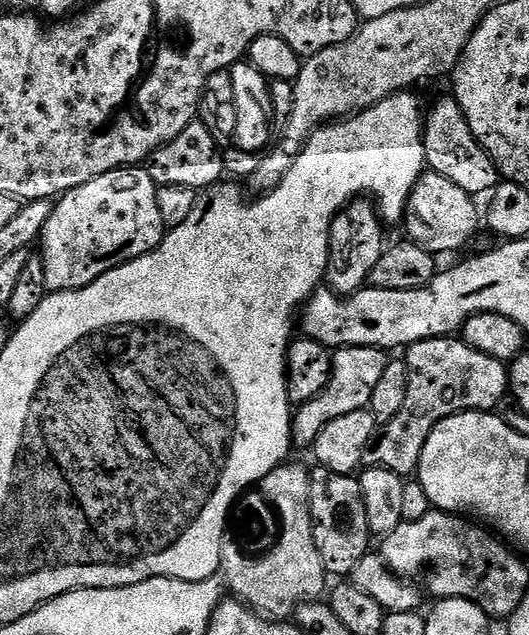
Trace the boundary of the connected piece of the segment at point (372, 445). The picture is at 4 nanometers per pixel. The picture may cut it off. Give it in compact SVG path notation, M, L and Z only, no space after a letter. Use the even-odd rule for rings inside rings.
M459 337L412 343L406 348L405 362L409 369L405 409L376 430L365 449L363 467L389 469L407 477L410 471L418 472L425 441L439 422L463 411L494 412L506 400L503 398L508 398L509 367L493 357L485 357L485 353L473 349Z

